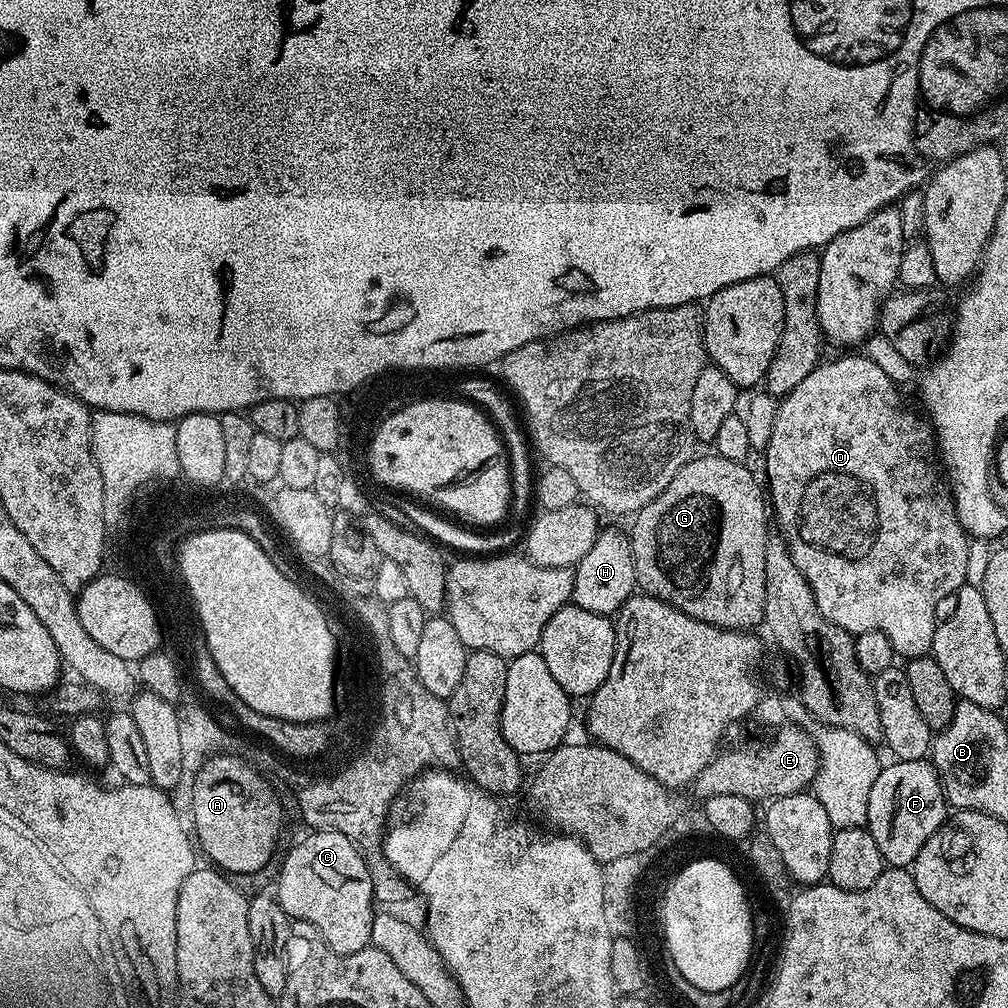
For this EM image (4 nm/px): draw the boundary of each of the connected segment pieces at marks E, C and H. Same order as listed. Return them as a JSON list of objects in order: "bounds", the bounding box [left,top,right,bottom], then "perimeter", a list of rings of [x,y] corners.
[{"bounds":[694,723,820,802],"perimeter":[[[785,723],[769,740],[756,740],[753,744],[736,744],[733,748],[725,747],[716,753],[716,757],[698,774],[694,791],[700,795],[701,801],[714,798],[718,794],[734,794],[753,802],[771,802],[779,796],[789,796],[805,791],[813,783],[819,772],[820,754],[816,748],[816,737],[808,728],[795,723]]]},{"bounds":[274,830,374,954],"perimeter":[[[312,830],[288,852],[274,895],[292,920],[310,922],[322,934],[326,946],[338,954],[354,954],[372,943],[374,915],[372,879],[359,848],[341,832]]]},{"bounds":[571,531,637,617],"perimeter":[[[601,531],[596,537],[594,546],[586,550],[579,564],[575,565],[574,590],[571,603],[582,610],[590,610],[594,614],[611,617],[620,611],[620,607],[637,591],[636,571],[634,570],[634,554],[632,542],[627,531]]]}]

